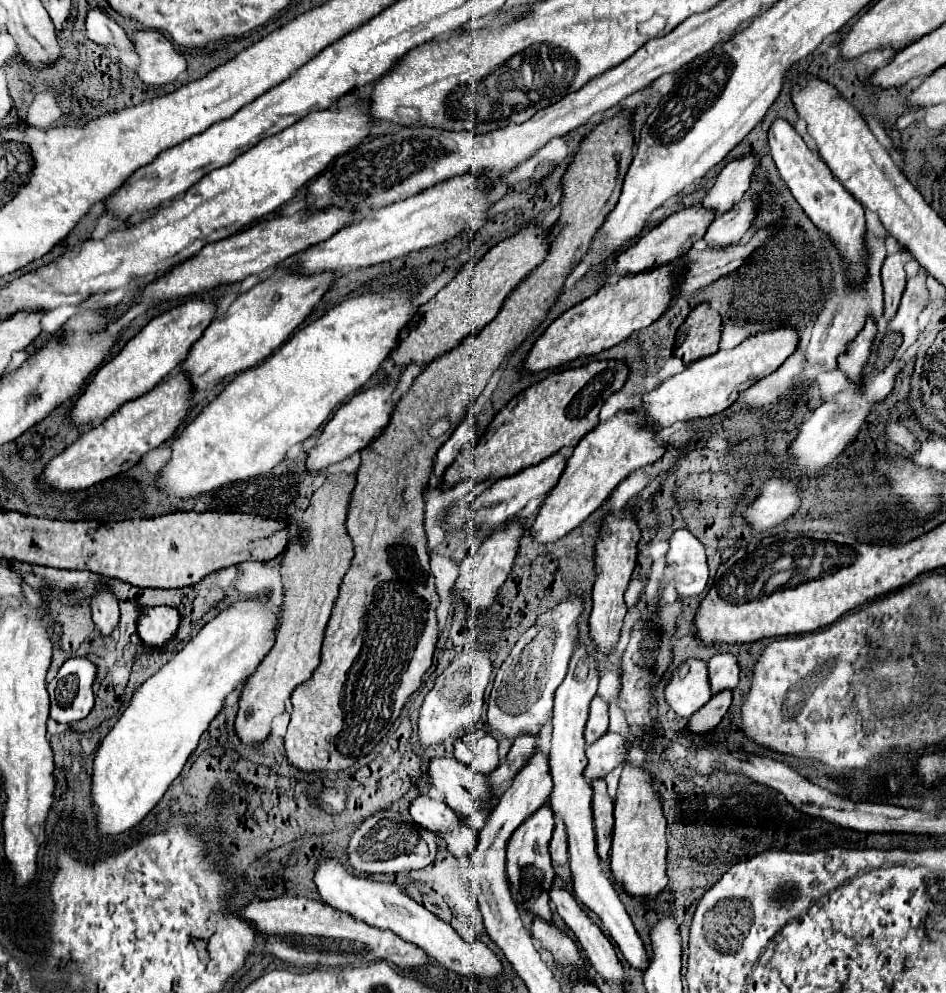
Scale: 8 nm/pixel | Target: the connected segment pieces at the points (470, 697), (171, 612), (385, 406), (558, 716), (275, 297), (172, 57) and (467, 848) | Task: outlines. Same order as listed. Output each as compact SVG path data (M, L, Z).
M470 649L462 651L452 663L446 667L446 671L436 679L432 691L426 695L422 707L420 707L420 719L418 719L418 741L424 751L432 751L438 745L442 745L452 733L464 729L470 725L468 715L470 713L482 713L484 705L484 689L490 679L492 671L492 649Z
M150 607L138 621L138 633L150 647L164 645L178 629L180 615L172 607Z
M386 377L382 383L374 385L368 391L354 395L348 403L344 403L334 413L334 417L326 423L318 443L308 451L308 461L306 461L308 471L314 473L314 471L328 469L332 463L338 463L338 461L354 455L356 451L362 451L366 445L370 445L384 431L384 427L390 423L390 415L394 409L392 395L394 395L396 387L398 387L398 379Z
M580 635L576 639L576 649L570 657L568 673L562 685L556 691L554 699L554 715L552 715L552 747L550 747L550 771L554 779L554 789L550 795L550 805L556 815L562 817L566 831L568 831L568 849L570 849L570 869L572 869L572 881L574 881L574 893L582 905L592 909L596 915L600 915L604 927L610 931L612 939L618 943L620 951L624 953L626 961L632 967L646 969L648 957L644 951L644 943L638 937L614 885L606 877L600 865L600 857L596 853L596 837L594 837L594 825L592 825L592 787L582 777L582 771L586 767L586 743L584 743L584 725L588 717L588 707L592 697L598 689L598 665L596 657L588 651L588 647L582 643Z
M278 267L254 289L242 293L222 317L210 323L202 339L192 345L182 369L190 375L194 389L204 391L208 383L218 383L226 375L246 371L272 355L312 313L334 281L336 273L318 273L318 277L290 277L290 273L282 273L282 267Z
M138 31L134 47L140 57L138 77L148 85L172 83L186 71L186 59L172 47L172 43L158 31Z
M420 795L412 801L410 815L424 829L438 833L444 839L446 849L456 859L470 857L470 853L476 849L478 833L460 821L460 817L446 803Z

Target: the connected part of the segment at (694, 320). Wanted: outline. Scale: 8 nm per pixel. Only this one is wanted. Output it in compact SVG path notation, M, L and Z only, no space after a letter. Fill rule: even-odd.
M708 303L696 305L684 321L686 337L678 337L674 355L684 363L692 363L694 359L702 359L704 355L712 355L718 351L722 317L710 309Z

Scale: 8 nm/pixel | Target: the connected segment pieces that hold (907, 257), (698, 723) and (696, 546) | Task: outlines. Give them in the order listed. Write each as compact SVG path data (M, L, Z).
M900 247L898 253L888 255L882 265L882 285L884 285L884 319L892 319L898 311L900 297L906 287L906 271L904 265L912 261L912 255L908 249Z
M722 691L718 695L714 695L700 711L696 711L690 719L688 719L688 731L692 733L708 733L712 731L722 717L726 715L728 707L732 703L732 693L730 691Z
M688 529L674 531L670 539L668 567L660 585L666 585L670 579L680 597L700 595L708 585L708 563L704 545Z

